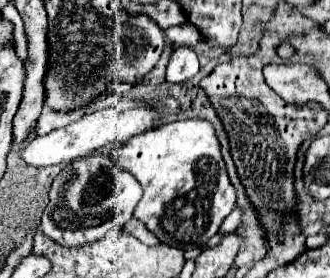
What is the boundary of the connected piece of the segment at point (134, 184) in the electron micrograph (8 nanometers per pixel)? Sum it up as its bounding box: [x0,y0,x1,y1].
[39,153,139,247]

